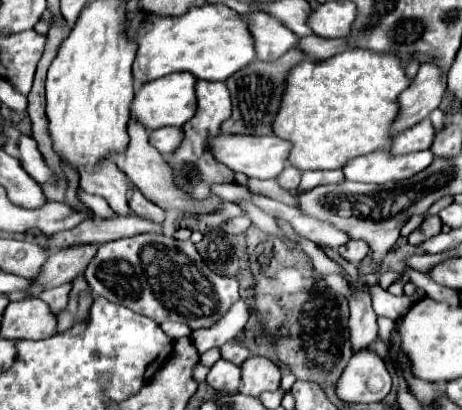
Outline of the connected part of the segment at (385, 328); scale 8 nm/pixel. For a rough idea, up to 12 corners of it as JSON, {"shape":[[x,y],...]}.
{"shape":[[379,318],[379,338],[389,344],[395,320]]}

